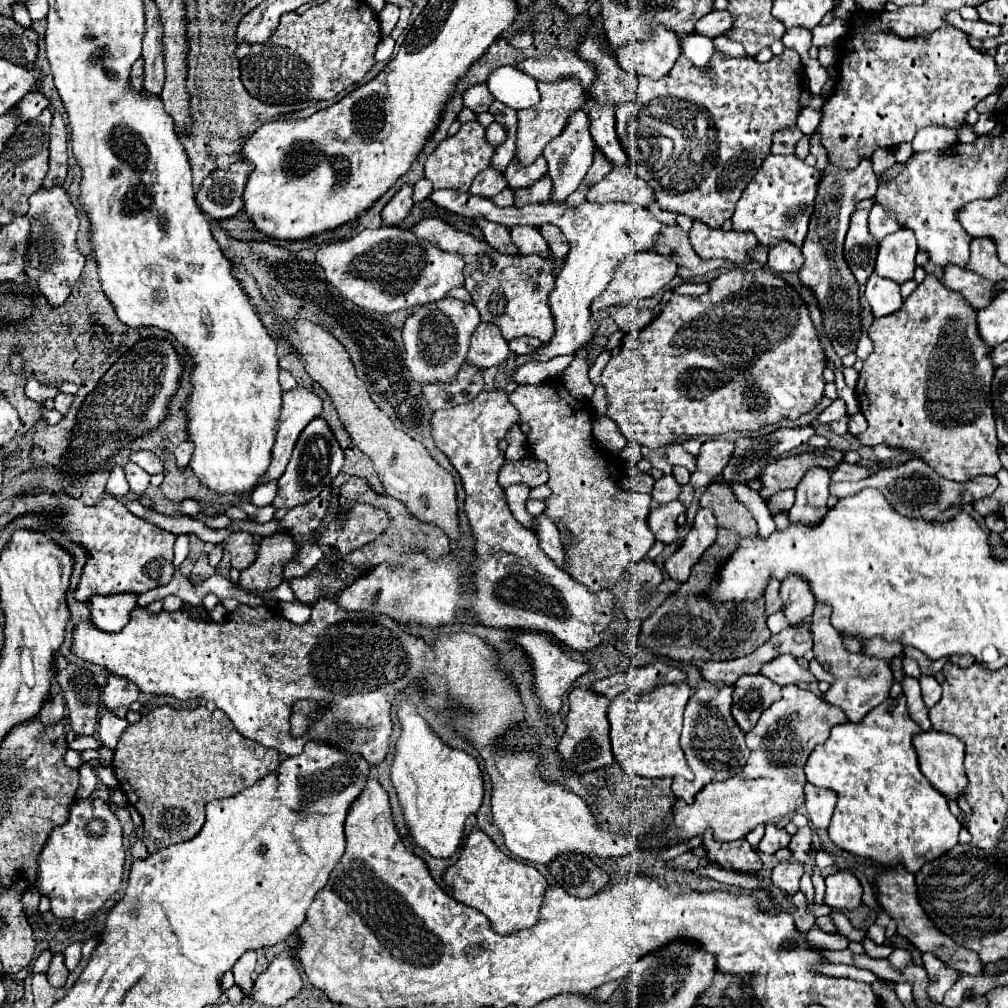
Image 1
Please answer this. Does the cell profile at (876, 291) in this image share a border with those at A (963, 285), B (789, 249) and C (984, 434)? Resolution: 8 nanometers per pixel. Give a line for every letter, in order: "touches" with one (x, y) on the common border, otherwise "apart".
A: apart
B: apart
C: touches (891, 313)

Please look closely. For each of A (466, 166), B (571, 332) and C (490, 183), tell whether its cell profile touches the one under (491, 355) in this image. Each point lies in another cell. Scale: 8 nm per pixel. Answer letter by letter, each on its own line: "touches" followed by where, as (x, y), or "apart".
A: apart
B: apart
C: apart

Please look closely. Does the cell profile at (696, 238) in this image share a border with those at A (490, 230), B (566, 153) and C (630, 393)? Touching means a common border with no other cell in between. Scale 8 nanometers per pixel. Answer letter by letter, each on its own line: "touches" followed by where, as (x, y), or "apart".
A: apart
B: apart
C: touches (740, 266)

